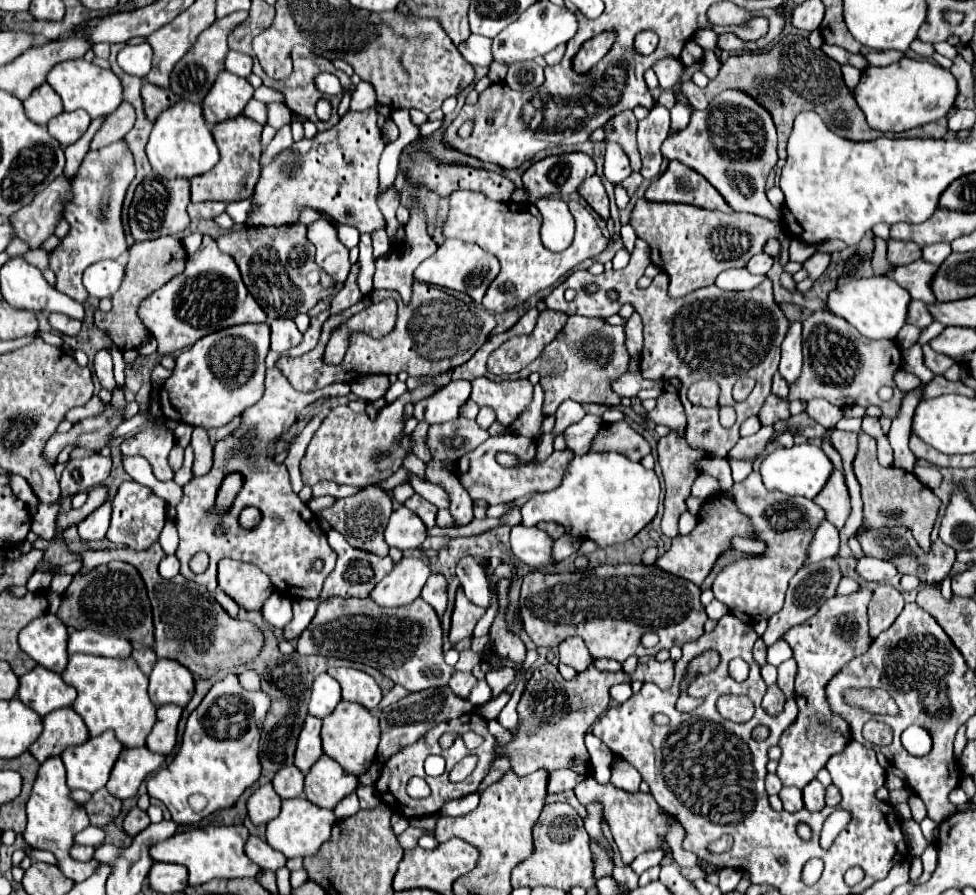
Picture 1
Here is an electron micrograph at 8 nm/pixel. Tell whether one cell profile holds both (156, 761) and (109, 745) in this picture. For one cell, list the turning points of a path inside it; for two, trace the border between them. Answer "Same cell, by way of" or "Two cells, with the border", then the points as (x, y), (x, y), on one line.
Two cells, with the border (106, 787), (113, 766), (115, 765), (115, 762), (117, 762), (117, 760), (119, 759), (119, 756), (121, 755), (121, 752), (123, 752), (124, 748)

